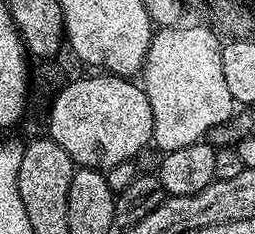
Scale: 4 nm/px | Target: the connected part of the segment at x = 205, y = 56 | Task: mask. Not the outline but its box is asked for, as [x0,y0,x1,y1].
[140,26,236,153]

